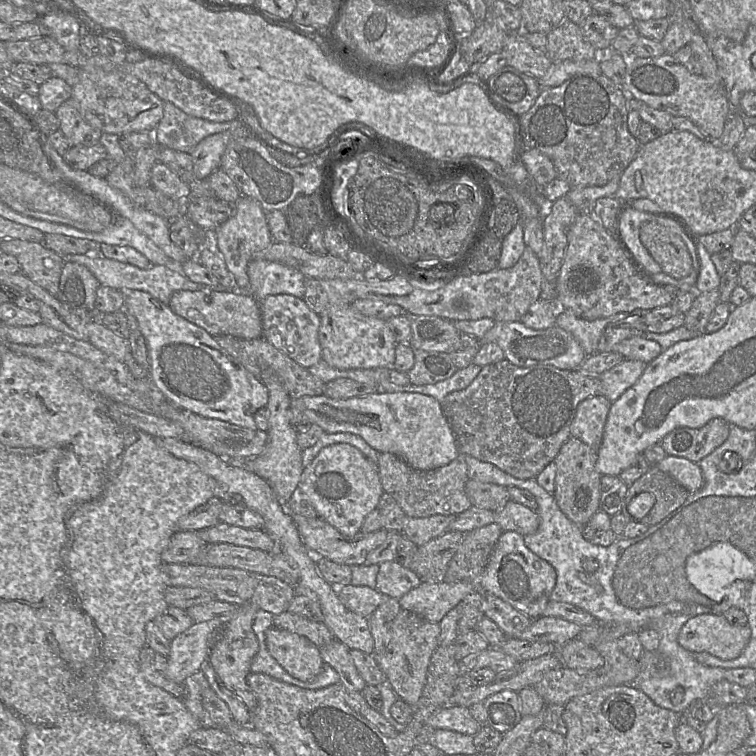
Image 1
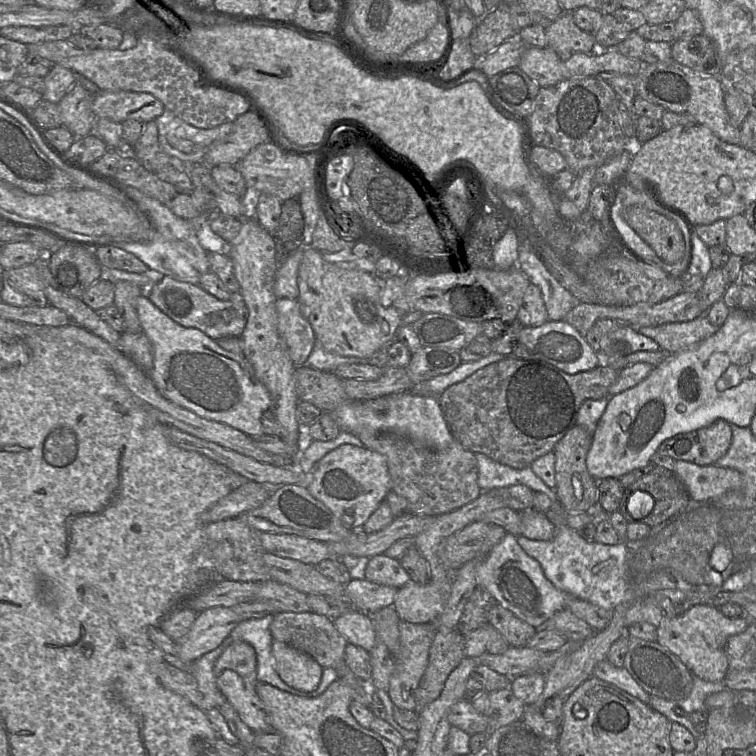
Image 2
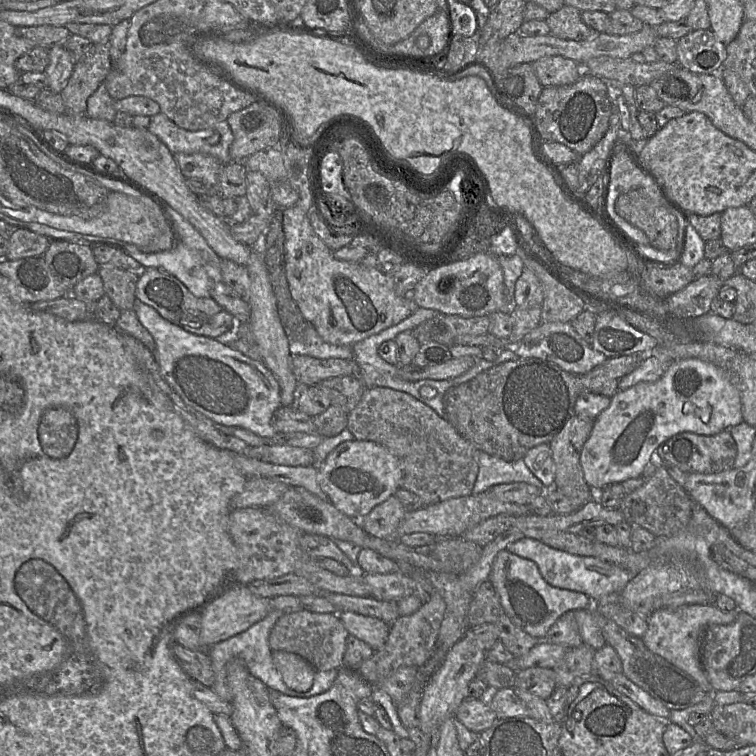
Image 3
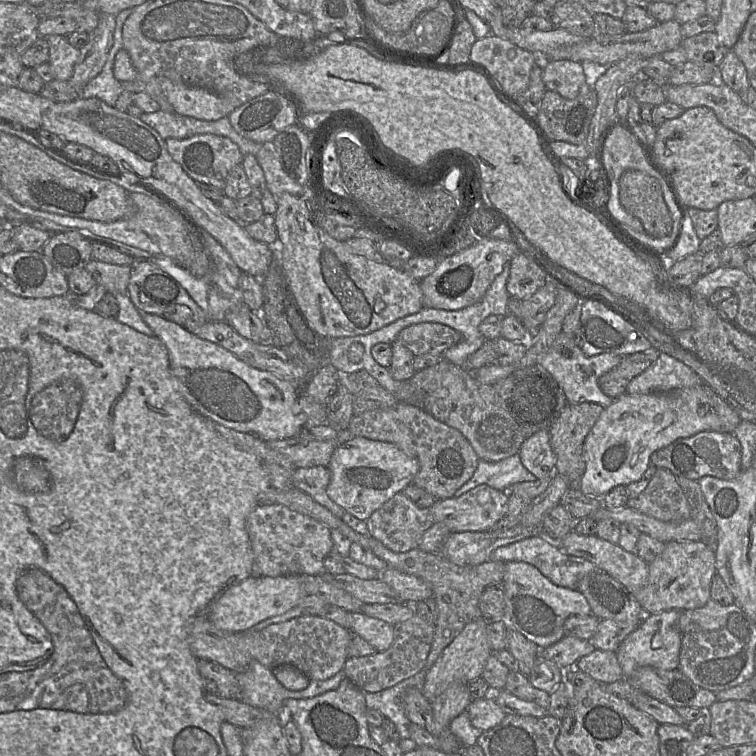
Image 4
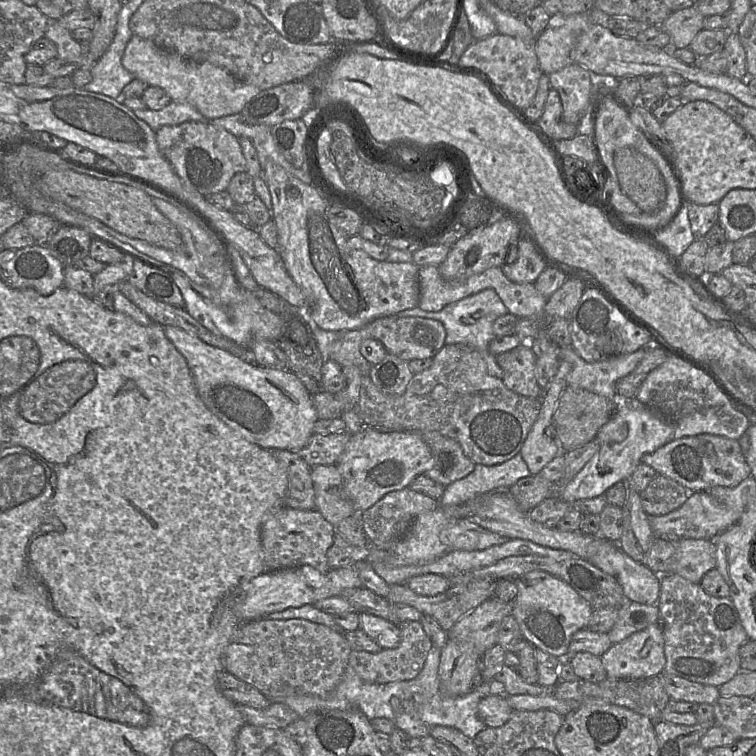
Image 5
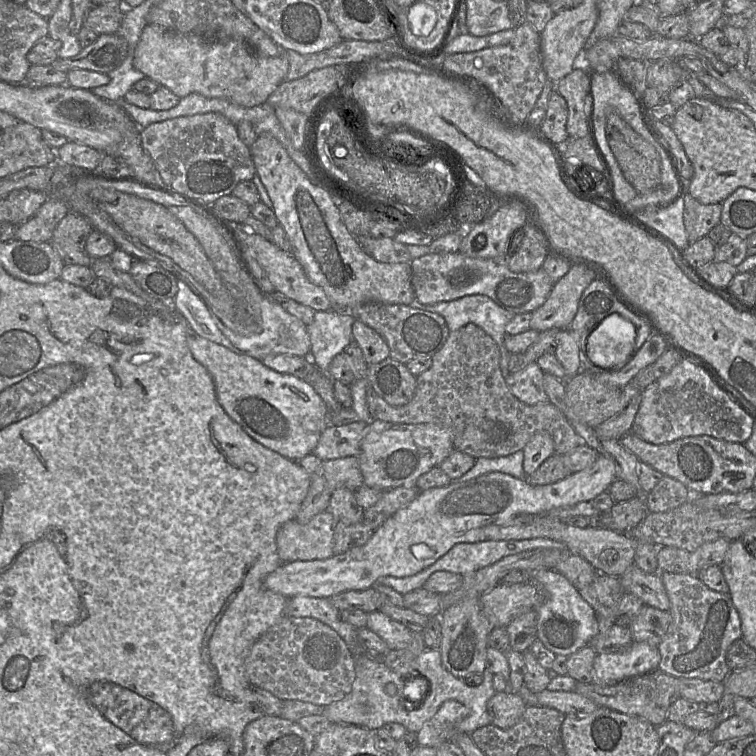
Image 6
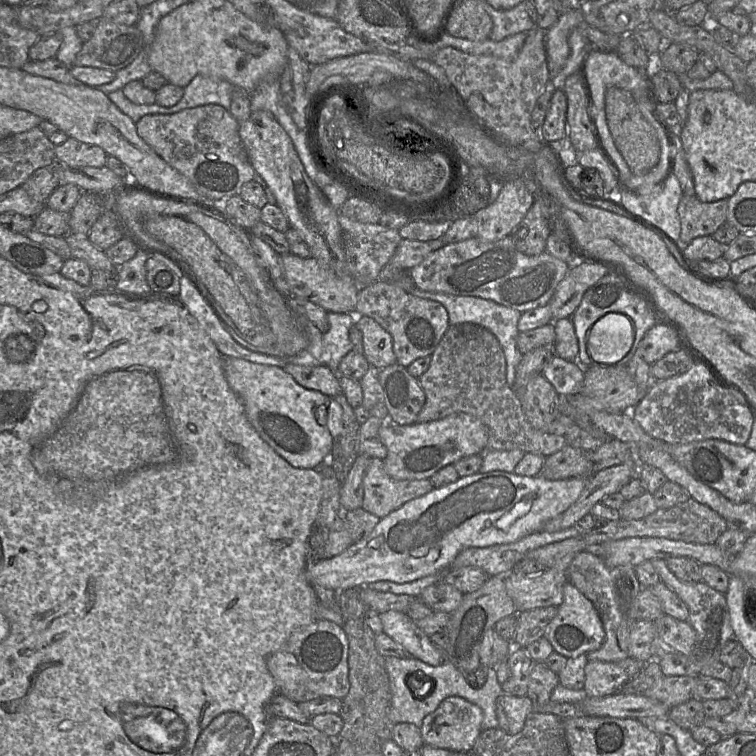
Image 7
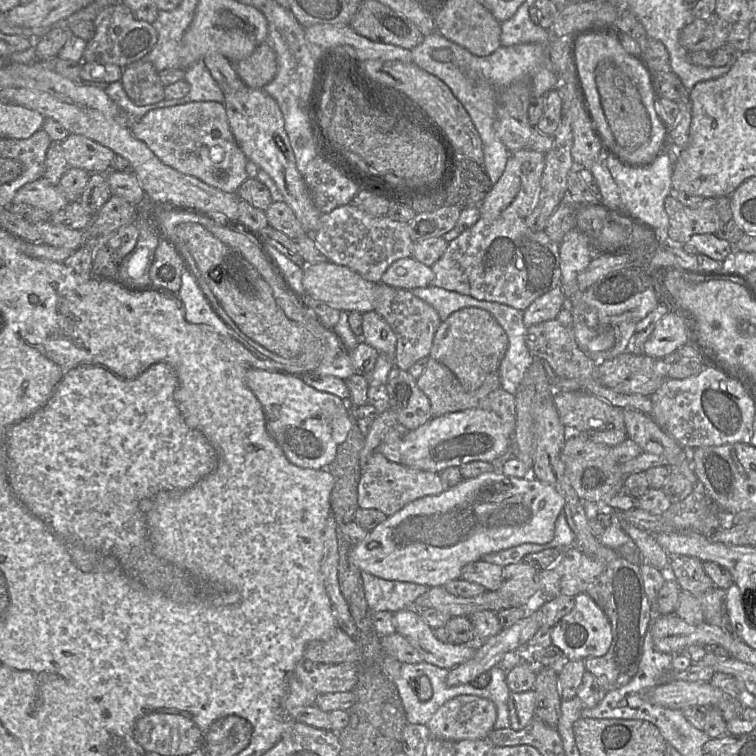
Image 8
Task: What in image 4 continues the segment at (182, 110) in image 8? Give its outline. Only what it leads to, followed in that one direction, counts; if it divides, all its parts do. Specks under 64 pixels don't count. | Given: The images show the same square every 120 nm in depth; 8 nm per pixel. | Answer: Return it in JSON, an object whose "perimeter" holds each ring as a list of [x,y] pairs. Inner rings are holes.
{"perimeter":[[[196,134],[185,139],[168,138],[166,148],[171,157],[195,181],[224,190],[229,172],[241,165],[244,155],[236,143],[227,137],[215,134]]]}

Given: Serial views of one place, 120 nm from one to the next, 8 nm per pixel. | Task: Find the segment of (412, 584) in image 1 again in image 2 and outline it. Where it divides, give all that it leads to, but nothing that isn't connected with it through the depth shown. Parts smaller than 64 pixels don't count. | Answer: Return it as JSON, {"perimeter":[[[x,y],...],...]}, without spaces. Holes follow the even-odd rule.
{"perimeter":[[[384,553],[369,558],[365,569],[365,579],[395,588],[400,588],[411,581],[400,561]]]}

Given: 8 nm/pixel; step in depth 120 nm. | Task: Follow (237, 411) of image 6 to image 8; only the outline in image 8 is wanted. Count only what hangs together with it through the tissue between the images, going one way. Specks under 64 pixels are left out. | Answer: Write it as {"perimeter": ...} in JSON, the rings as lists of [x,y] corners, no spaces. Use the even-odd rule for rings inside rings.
{"perimeter":[[[249,368],[246,383],[263,407],[267,432],[282,448],[288,460],[302,468],[326,469],[335,459],[339,444],[345,441],[352,426],[349,411],[341,398],[318,391],[302,378],[286,374],[282,370]]]}

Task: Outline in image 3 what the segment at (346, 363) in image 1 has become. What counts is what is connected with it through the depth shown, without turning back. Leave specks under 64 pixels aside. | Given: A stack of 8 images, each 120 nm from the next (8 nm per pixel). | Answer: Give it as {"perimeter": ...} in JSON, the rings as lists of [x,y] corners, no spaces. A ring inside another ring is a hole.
{"perimeter":[[[297,206],[283,209],[283,229],[290,295],[306,323],[311,324],[325,342],[351,347],[400,323],[419,308],[410,297],[395,293],[393,274],[336,259],[313,230],[309,212]]]}

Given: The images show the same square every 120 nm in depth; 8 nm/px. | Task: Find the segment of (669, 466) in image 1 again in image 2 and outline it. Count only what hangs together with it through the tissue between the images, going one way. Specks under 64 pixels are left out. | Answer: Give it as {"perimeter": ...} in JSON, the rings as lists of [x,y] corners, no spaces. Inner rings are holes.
{"perimeter":[[[676,460],[673,471],[685,485],[691,499],[696,501],[719,497],[728,491],[740,489],[743,485],[739,471],[714,464],[700,466]]]}

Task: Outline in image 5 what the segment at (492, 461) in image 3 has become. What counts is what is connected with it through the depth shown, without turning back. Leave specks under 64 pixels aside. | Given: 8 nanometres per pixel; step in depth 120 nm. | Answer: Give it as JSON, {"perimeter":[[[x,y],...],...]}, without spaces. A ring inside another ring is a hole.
{"perimeter":[[[520,452],[500,464],[476,464],[469,475],[446,486],[439,501],[443,506],[459,505],[483,493],[508,491],[519,479],[530,475]]]}

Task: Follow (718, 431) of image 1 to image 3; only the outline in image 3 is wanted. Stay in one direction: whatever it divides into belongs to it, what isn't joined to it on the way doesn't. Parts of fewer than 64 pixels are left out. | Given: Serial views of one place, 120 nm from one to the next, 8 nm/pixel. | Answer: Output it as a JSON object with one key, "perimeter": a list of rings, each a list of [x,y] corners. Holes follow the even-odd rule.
{"perimeter":[[[728,429],[715,435],[698,435],[682,432],[674,435],[656,449],[663,463],[677,466],[685,473],[719,473],[733,467],[737,455],[737,445]]]}

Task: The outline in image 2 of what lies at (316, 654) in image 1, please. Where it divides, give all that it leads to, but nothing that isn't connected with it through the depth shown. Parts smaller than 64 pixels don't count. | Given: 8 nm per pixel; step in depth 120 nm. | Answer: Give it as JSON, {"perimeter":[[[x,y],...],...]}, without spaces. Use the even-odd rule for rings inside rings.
{"perimeter":[[[274,639],[272,655],[276,672],[287,685],[303,692],[318,688],[323,667],[312,656]]]}

